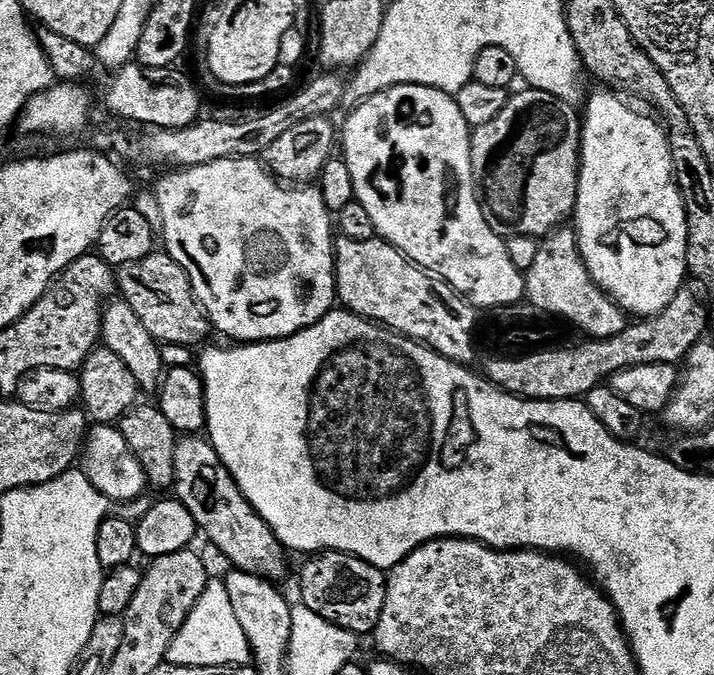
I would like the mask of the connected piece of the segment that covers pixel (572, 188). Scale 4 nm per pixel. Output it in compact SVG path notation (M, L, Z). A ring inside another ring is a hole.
M525 87L524 92L509 95L506 110L494 118L494 122L486 122L486 126L475 129L472 134L472 168L478 177L478 188L482 193L482 203L488 218L488 225L498 233L499 236L511 238L513 236L534 236L537 238L547 237L557 231L564 219L571 217L576 210L576 199L578 198L578 184L580 182L580 130L582 127L582 116L573 105L568 104L562 98L554 94L546 94L537 88Z

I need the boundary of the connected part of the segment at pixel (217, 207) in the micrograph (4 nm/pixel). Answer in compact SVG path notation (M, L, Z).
M256 158L224 159L197 168L172 170L167 174L169 176L162 177L156 184L156 204L160 207L160 220L164 223L162 248L170 258L174 258L174 262L178 262L178 266L182 266L182 270L186 270L196 300L204 307L204 313L208 315L208 321L217 333L221 332L222 335L229 336L232 339L229 341L244 344L259 344L265 340L285 340L288 336L296 336L302 330L314 326L323 316L333 311L338 300L336 295L337 237L332 236L334 216L328 211L319 187L285 186Z

